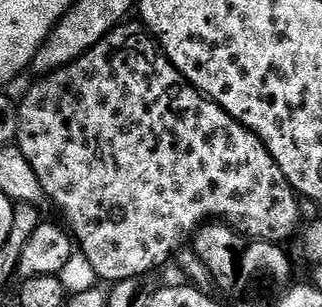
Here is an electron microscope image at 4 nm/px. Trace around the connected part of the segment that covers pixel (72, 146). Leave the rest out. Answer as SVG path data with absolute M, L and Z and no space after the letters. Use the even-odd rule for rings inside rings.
M128 24L111 30L92 50L71 65L51 72L50 81L42 81L39 85L32 86L27 91L26 98L21 98L18 106L17 148L22 150L24 159L32 163L32 171L36 171L40 179L43 194L47 198L51 197L66 215L74 229L73 236L79 246L82 244L82 253L86 256L87 263L94 268L95 275L103 277L108 283L115 283L127 277L153 274L161 265L169 263L170 256L174 257L183 248L181 245L189 237L191 240L207 219L221 219L232 229L256 241L286 243L302 221L302 209L298 206L300 198L288 183L284 171L280 171L276 159L266 149L266 144L251 129L228 115L228 111L224 111L199 89L195 89L182 72L166 58L166 52L149 32L141 28L133 29Z

